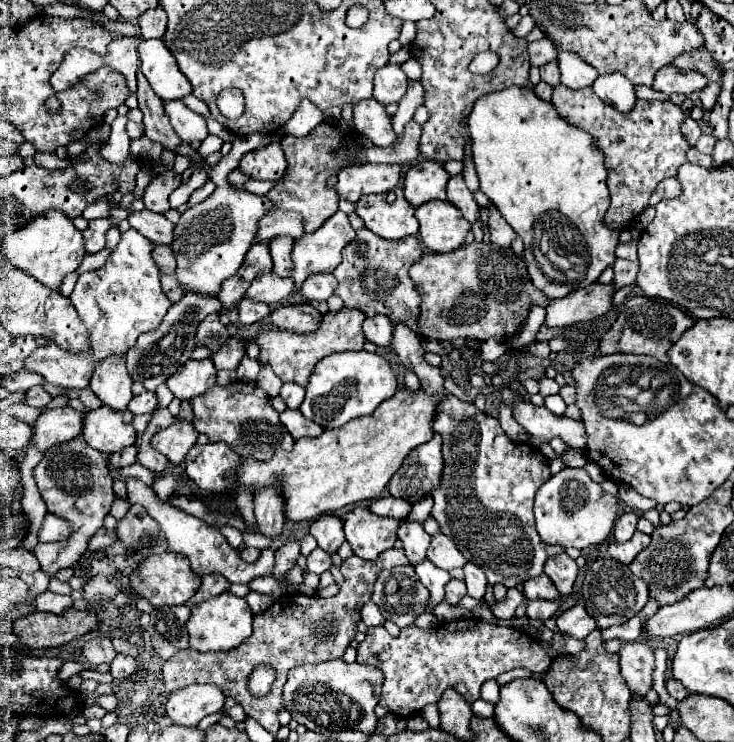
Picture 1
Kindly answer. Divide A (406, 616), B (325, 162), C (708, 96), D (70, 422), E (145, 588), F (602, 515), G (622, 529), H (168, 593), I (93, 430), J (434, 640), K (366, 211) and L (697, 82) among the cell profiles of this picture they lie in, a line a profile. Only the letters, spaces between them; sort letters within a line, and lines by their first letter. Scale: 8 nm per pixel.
A
B
C
D
E H
F
G
I
J
K
L

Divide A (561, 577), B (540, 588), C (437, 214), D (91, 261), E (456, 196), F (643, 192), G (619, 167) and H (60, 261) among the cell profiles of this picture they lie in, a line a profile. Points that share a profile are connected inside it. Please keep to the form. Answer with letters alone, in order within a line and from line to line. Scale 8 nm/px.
A
B
C
D
E
F G
H

